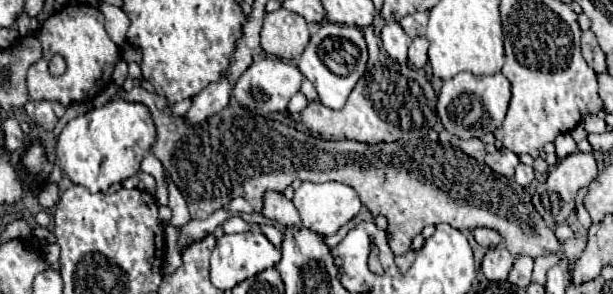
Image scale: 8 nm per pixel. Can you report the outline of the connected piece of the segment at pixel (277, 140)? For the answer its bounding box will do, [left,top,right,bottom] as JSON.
[120,87,586,271]

